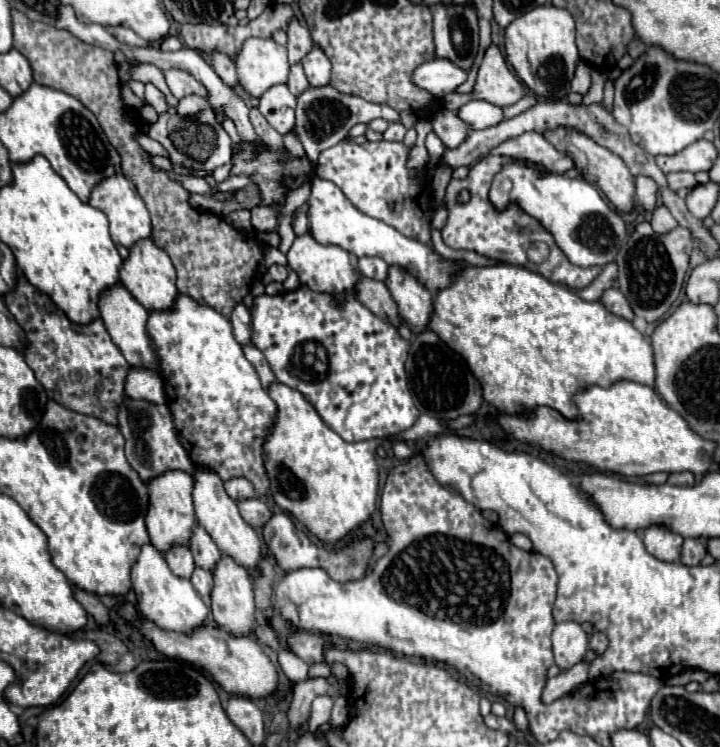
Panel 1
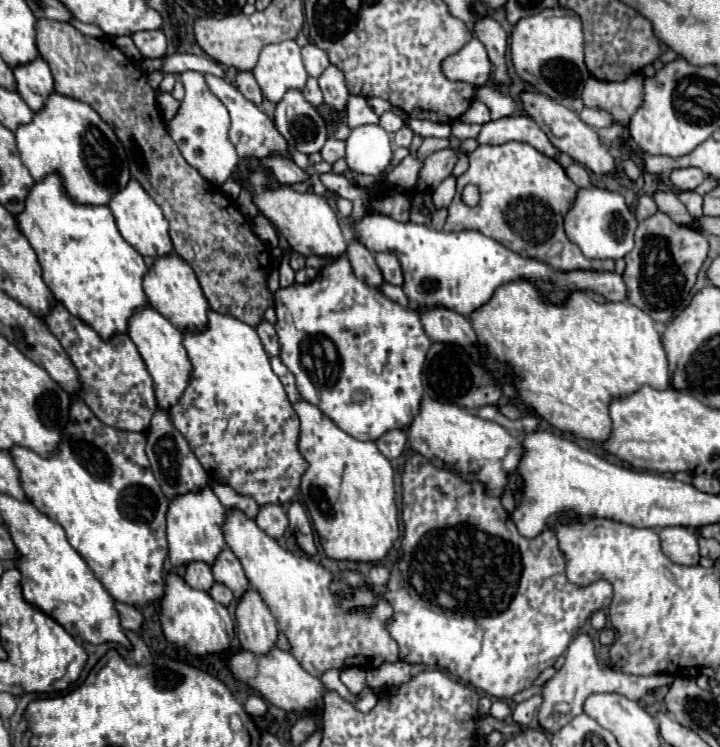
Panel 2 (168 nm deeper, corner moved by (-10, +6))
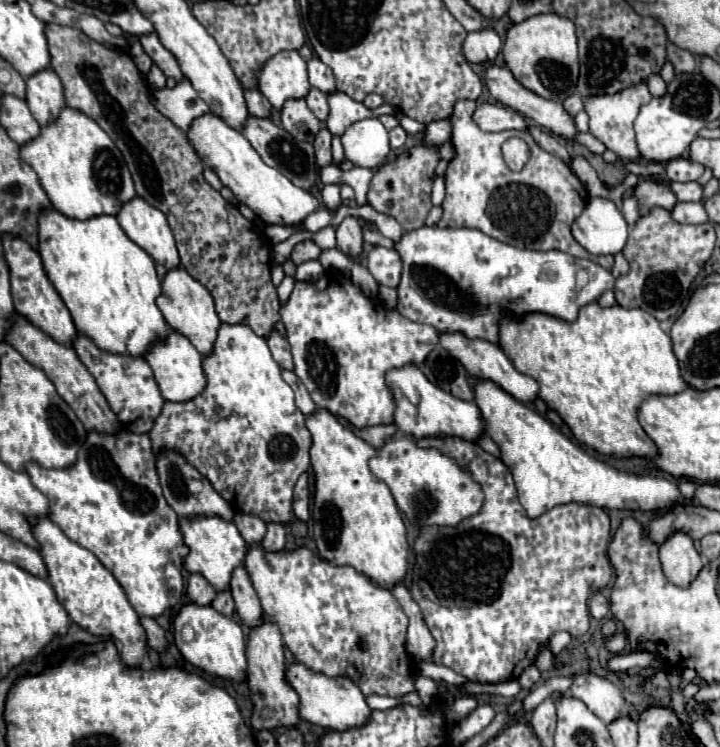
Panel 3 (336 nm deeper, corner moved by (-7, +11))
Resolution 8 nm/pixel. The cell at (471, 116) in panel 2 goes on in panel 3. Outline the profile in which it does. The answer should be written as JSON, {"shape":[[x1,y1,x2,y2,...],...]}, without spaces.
{"shape":[[441,119,441,121,433,121,427,125,425,131,425,145,429,147,439,147,443,141,447,141,451,137,451,121,449,119]]}

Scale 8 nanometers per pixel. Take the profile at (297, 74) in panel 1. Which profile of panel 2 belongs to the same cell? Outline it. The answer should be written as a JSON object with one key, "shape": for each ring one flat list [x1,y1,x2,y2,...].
{"shape":[[308,78,304,90,302,90,302,96,306,98,306,102,310,102,314,108,322,106,322,92,320,92,320,86,318,86,318,80,316,78]]}

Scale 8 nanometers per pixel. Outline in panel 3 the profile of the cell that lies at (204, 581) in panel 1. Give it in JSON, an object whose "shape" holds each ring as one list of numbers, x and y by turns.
{"shape":[[219,591,211,603,219,613,225,613,227,617,231,617,233,609,235,609,235,603,233,603,233,597,229,591]]}

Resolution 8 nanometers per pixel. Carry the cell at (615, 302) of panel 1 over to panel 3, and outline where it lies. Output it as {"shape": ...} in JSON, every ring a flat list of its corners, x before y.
{"shape":[[427,227,407,231,401,235,401,241,395,243,395,251,403,261,405,277,397,287,399,303,397,311,411,321,433,325,439,333,455,333,461,331,467,337,485,339,497,343,497,325,503,313,513,313,515,317,525,315,527,311,547,313,565,321,575,321,577,311,601,297,603,291,613,289,615,277,611,271,603,269,601,265,571,257,563,251,531,251,531,249,517,249,507,243,501,243,479,229,457,229,457,227]]}

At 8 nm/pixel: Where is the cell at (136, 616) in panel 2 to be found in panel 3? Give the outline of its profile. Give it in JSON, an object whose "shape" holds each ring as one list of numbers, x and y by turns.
{"shape":[[139,617,139,621,141,621,141,627,143,627,145,633,147,633,147,643,149,643,149,647,153,647,155,651,163,653,163,649,167,647,165,631,163,631,163,629,155,623,155,619,151,619,151,617]]}

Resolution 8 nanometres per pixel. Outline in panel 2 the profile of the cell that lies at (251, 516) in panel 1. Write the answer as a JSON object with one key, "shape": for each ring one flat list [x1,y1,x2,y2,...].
{"shape":[[262,506,260,512,258,512,258,518,256,518,256,524,260,530,264,530,270,538,278,540,284,536,286,528,288,528,288,518,286,518,286,512,280,508,280,506]]}

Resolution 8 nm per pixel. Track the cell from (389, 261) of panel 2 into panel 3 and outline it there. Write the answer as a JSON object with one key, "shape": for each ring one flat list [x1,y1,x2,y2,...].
{"shape":[[373,247,367,255,367,269,377,279,377,283,397,287,401,277,401,257,393,249]]}

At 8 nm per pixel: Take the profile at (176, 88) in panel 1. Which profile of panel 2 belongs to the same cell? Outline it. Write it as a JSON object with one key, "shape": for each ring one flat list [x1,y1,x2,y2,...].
{"shape":[[206,74,204,78,206,78,212,94,216,94,216,98,220,98,220,102,224,102,224,106,226,106,228,112,230,112,230,118,232,118,230,142,234,144,234,148,236,148,236,152,238,152,240,158,254,156,254,158,260,160,260,158,266,158,266,156,272,156,272,154,284,156,284,158,292,158,292,154,290,154,290,150,288,150,286,138,276,130,274,122,272,122,256,104,248,102,248,100,238,92,238,88,232,86,232,84,228,84,226,80,216,78,216,76,212,76,212,74]]}

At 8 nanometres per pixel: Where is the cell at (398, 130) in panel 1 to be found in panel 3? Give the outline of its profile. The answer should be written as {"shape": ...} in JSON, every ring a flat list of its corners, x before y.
{"shape":[[399,125,399,127,389,131,389,139,391,139,391,149,401,149,405,145,405,141,407,141,407,133]]}

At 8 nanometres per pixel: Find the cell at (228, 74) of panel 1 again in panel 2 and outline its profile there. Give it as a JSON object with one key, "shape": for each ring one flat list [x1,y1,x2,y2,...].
{"shape":[[238,72,238,76,236,76,236,86,238,86,238,90,242,92,242,96,244,96,246,100,254,102,256,106,262,106,264,96,262,96,260,86,258,86,258,82,254,80,252,72]]}

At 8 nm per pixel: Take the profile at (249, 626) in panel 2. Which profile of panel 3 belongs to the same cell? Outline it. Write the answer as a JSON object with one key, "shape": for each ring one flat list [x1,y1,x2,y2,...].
{"shape":[[263,621,257,627,251,627,247,639,247,683,251,689,253,701,253,717,251,727,253,731,261,729,275,729,275,727,293,727,299,723,297,715,297,693,285,681,285,657,283,657,283,641,281,633,275,623]]}

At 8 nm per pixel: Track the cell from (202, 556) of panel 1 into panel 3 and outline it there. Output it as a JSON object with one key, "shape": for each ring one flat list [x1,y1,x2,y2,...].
{"shape":[[243,567,233,569,233,577,229,581,229,591,235,599,235,609,239,613,239,617,249,625,255,627,263,621,263,609,259,603,259,597,249,581,249,575]]}

